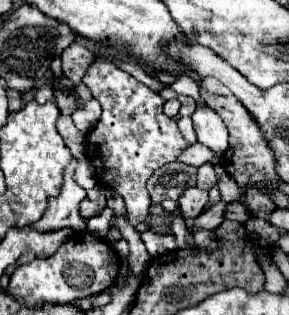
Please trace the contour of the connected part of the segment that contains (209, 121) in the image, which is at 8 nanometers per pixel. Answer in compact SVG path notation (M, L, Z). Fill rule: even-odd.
M206 106L206 108L196 108L192 120L194 120L194 132L198 142L208 146L218 158L222 158L228 146L228 130L222 118L212 108Z

